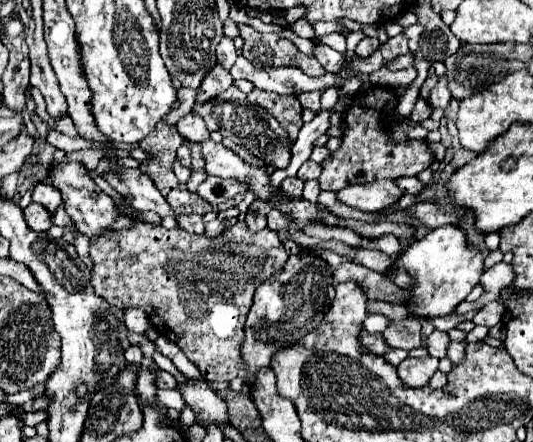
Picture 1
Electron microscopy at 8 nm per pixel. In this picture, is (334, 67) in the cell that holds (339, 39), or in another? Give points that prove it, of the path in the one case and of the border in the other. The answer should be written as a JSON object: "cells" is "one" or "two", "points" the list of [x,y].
{"cells":"two","points":[[318,42],[330,46],[332,49],[340,52],[344,56]]}

